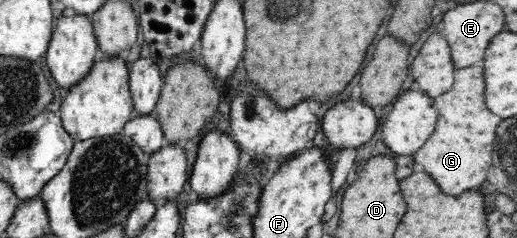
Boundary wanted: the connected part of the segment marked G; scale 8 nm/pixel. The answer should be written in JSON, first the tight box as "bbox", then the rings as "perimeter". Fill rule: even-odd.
{"bbox":[413,65,501,195],"perimeter":[[[483,65],[456,68],[450,91],[434,99],[434,107],[439,111],[437,129],[431,139],[425,142],[425,147],[413,155],[415,162],[423,165],[423,169],[447,195],[461,195],[463,191],[481,189],[479,185],[483,185],[487,179],[493,151],[491,143],[501,119],[485,107],[485,87]]]}

